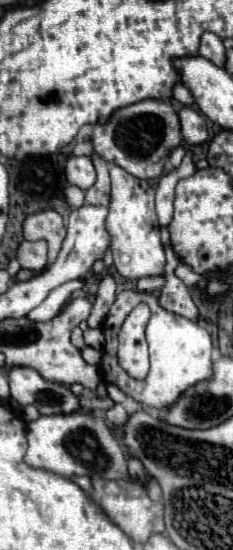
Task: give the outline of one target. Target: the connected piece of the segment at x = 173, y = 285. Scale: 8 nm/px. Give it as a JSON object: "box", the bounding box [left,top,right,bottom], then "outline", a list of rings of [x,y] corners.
{"box":[160,248,198,318],"outline":[[[166,248],[166,284],[160,288],[160,306],[172,314],[180,314],[184,318],[198,318],[198,308],[190,296],[190,290],[182,280],[174,276],[174,268],[178,266],[178,256],[172,248]]]}

